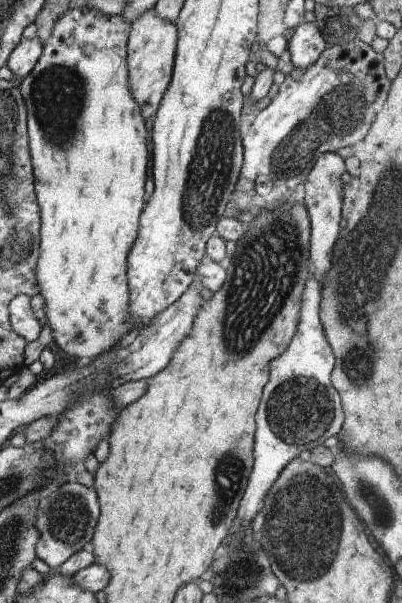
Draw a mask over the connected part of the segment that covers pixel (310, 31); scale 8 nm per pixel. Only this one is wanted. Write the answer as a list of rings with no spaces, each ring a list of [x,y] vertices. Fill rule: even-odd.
[[[303,22],[294,30],[287,46],[291,63],[296,69],[310,69],[319,62],[322,54],[329,48],[329,43],[321,35],[316,22]]]

